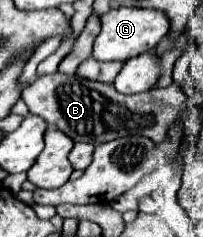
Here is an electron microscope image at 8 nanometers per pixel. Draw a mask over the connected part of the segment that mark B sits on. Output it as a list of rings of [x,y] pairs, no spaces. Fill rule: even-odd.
[[[61,73],[39,77],[23,89],[21,99],[27,103],[31,115],[45,119],[49,125],[55,125],[73,141],[95,145],[125,135],[145,135],[159,145],[167,137],[167,127],[187,107],[187,97],[177,83],[171,83],[165,89],[149,89],[137,95],[121,95],[113,85],[81,79],[77,75],[67,77]]]

